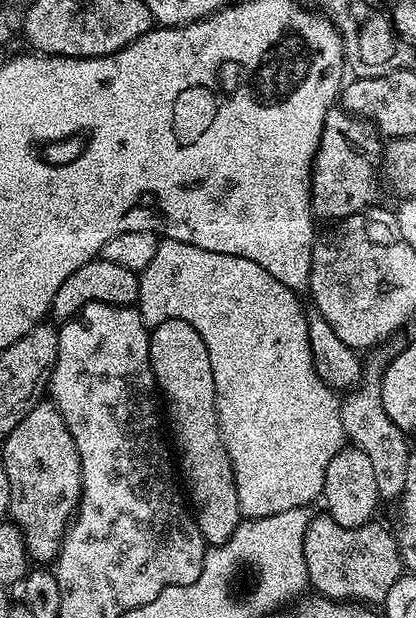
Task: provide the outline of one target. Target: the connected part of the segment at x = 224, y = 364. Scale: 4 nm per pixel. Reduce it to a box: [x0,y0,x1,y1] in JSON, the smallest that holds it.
[138,239,346,520]

